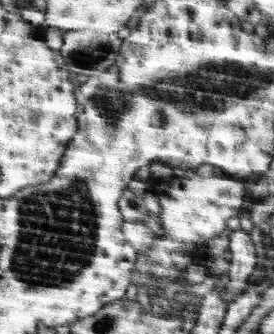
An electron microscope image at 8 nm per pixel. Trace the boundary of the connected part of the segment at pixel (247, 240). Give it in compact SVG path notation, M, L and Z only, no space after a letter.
M243 229L238 231L232 231L229 238L228 250L232 253L232 259L230 261L230 268L225 274L225 289L228 290L228 294L224 294L223 301L229 305L232 302L234 296L241 294L242 288L247 284L248 278L252 275L255 265L257 264L256 259L256 246L252 243L251 234L245 232Z

